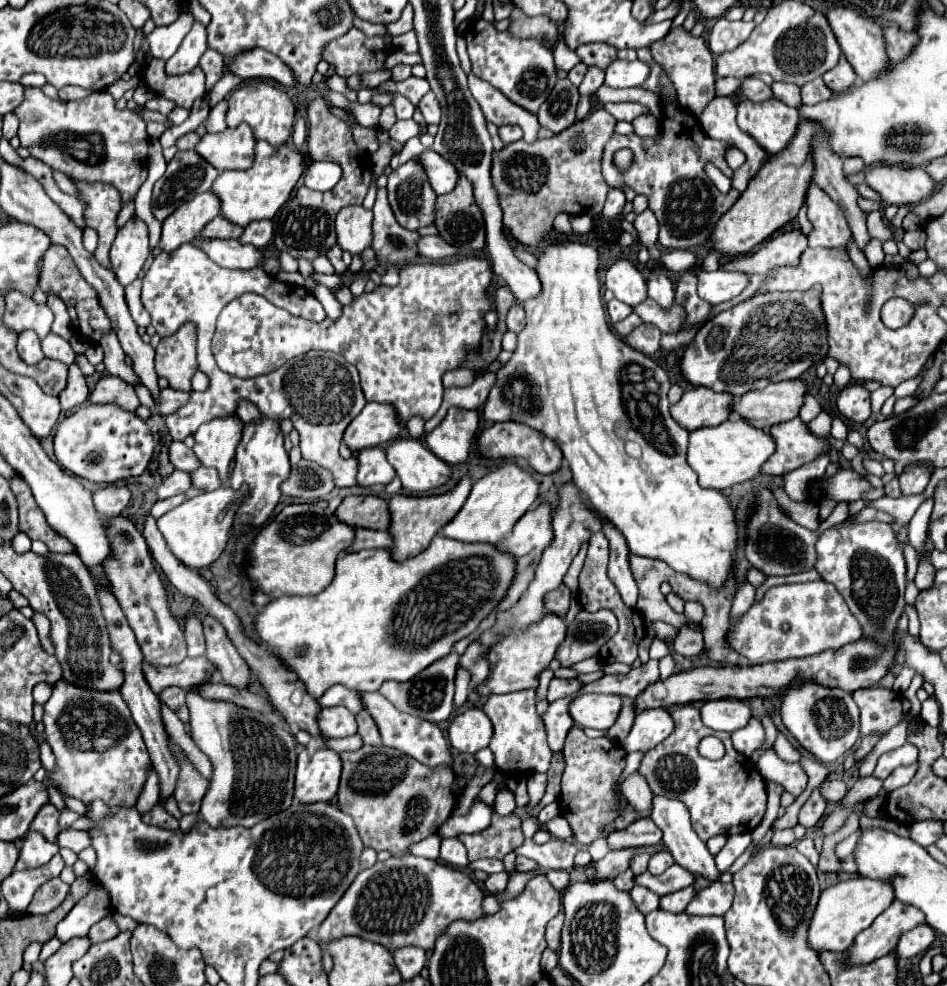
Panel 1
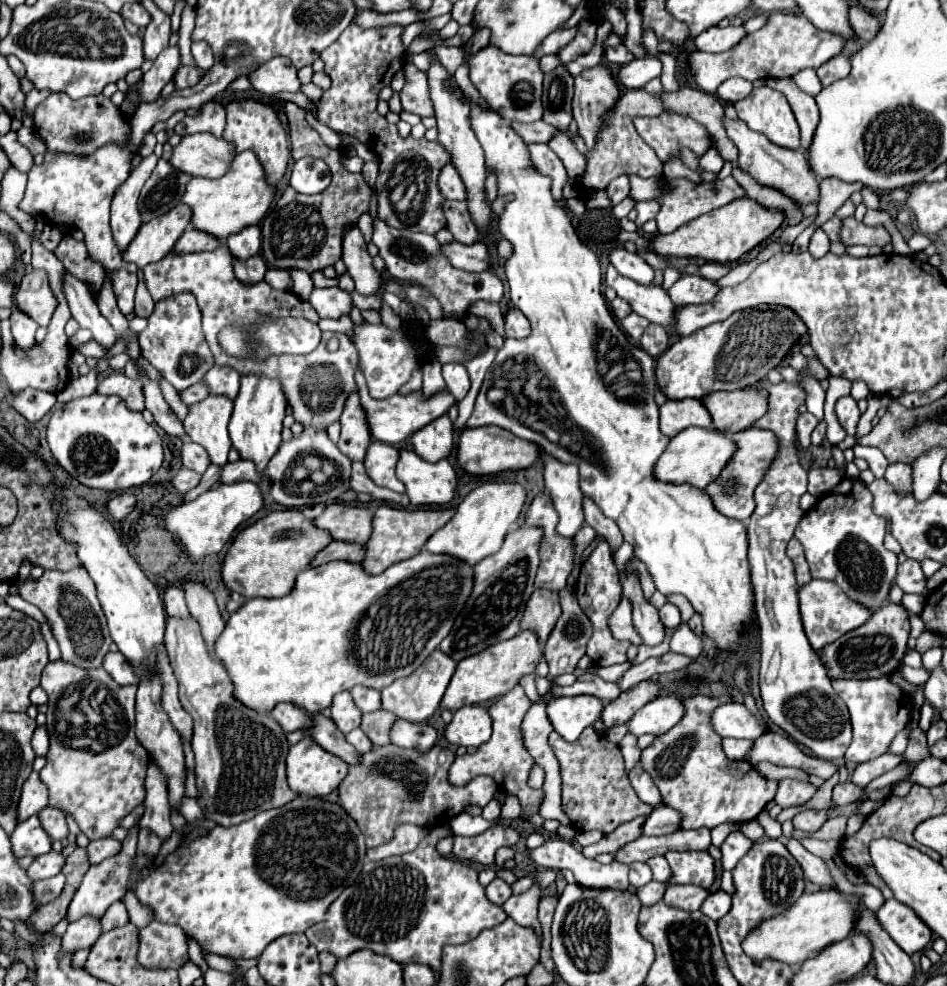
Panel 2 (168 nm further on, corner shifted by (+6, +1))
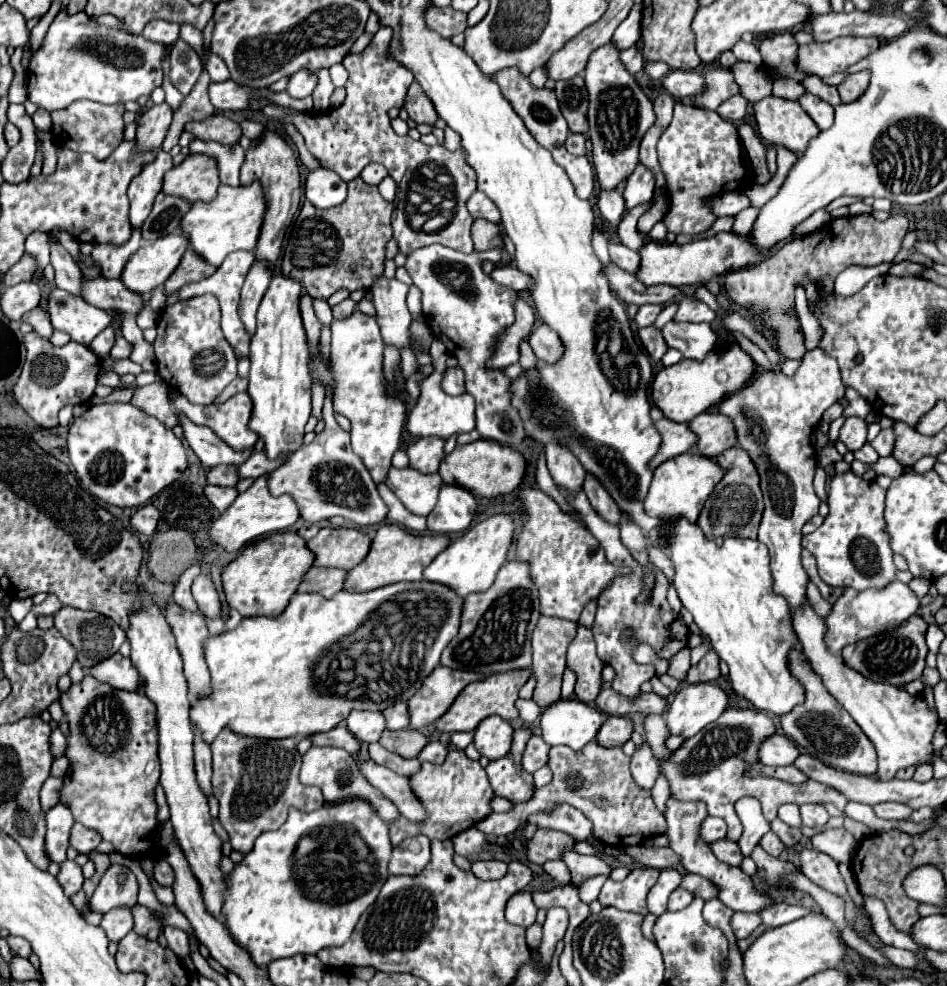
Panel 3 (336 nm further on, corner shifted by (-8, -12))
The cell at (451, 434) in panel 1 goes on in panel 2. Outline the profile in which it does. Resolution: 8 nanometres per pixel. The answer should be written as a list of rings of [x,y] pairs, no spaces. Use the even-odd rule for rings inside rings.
[[[441,415],[413,433],[413,451],[417,451],[417,455],[431,463],[447,459],[455,447],[453,433],[455,429],[449,415]]]

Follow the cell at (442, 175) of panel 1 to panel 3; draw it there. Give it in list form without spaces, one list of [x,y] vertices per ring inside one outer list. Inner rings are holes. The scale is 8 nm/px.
[[[475,192],[471,196],[471,200],[467,202],[467,208],[471,212],[473,218],[483,218],[487,222],[493,222],[493,224],[499,224],[499,210],[495,208],[495,204],[483,194],[483,192]]]

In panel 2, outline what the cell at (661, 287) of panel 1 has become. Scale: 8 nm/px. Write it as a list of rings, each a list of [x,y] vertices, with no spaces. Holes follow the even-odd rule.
[[[619,247],[619,249],[611,251],[609,259],[621,275],[625,275],[641,285],[651,285],[655,279],[655,271],[637,253],[629,253],[623,247]]]

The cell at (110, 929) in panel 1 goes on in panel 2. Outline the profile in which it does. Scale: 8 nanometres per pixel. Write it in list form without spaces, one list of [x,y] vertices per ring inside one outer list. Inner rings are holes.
[[[117,901],[113,903],[113,907],[109,907],[109,911],[101,917],[101,929],[103,931],[111,931],[115,927],[121,927],[129,921],[127,917],[127,909],[125,909],[125,903],[123,901]]]

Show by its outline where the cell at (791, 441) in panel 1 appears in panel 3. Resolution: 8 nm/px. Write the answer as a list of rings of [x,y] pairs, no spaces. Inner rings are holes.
[[[729,448],[715,458],[715,462],[725,470],[723,478],[713,488],[711,496],[707,498],[701,514],[699,514],[699,528],[703,530],[707,540],[717,538],[757,538],[757,528],[763,514],[763,496],[759,490],[759,474],[755,472],[755,464],[741,448]]]

